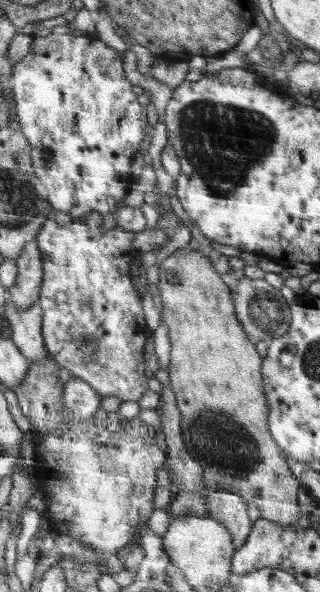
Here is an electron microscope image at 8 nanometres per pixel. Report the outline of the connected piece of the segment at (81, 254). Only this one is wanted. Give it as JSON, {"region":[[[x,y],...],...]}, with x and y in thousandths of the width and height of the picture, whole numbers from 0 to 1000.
{"region":[[[163,348],[163,363],[150,367],[150,373],[131,383],[125,394],[119,394],[116,405],[125,412],[125,422],[131,422],[131,432],[138,432],[138,453],[144,459],[144,470],[134,480],[134,492],[128,498],[128,517],[138,520],[138,564],[147,578],[150,591],[159,603],[178,608],[178,611],[209,622],[225,635],[256,639],[281,649],[331,672],[331,669],[372,669],[384,679],[438,679],[450,672],[450,666],[472,660],[469,647],[475,640],[463,637],[463,608],[456,608],[456,581],[463,581],[463,571],[472,569],[478,561],[463,552],[463,541],[456,541],[456,527],[450,527],[450,507],[431,495],[431,486],[419,481],[419,470],[413,470],[413,449],[419,449],[419,439],[428,431],[444,431],[447,426],[425,421],[422,405],[425,394],[400,390],[381,383],[359,383],[356,387],[334,390],[325,389],[325,360],[306,356],[281,360],[269,370],[238,370],[225,380],[194,380],[175,373],[172,358],[175,351]]]}

